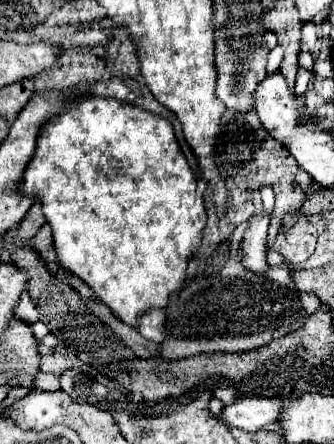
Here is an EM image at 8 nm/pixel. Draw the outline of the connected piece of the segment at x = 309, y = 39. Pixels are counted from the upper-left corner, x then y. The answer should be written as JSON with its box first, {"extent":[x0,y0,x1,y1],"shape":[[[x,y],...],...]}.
{"extent":[301,24,317,50],"shape":[[[303,24],[303,42],[301,42],[301,46],[307,46],[309,50],[313,50],[315,42],[317,42],[315,26],[313,24]]]}

